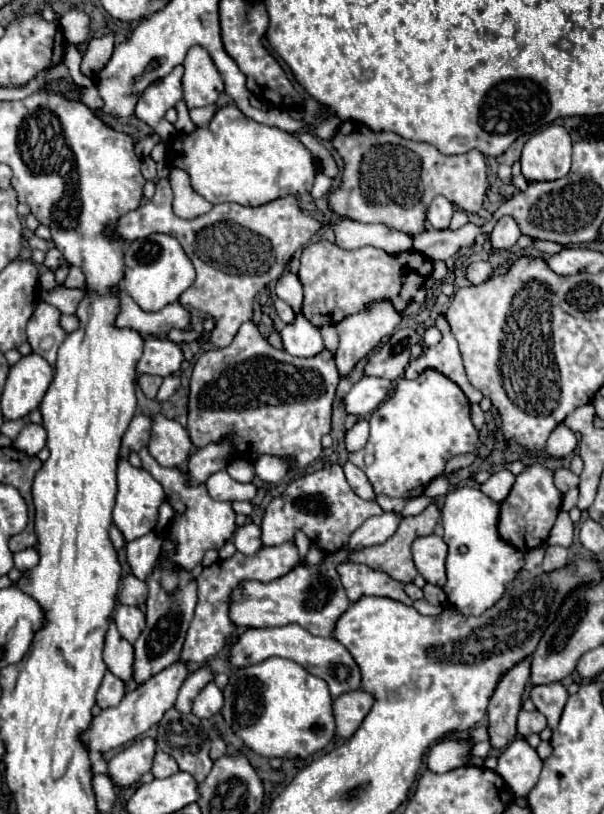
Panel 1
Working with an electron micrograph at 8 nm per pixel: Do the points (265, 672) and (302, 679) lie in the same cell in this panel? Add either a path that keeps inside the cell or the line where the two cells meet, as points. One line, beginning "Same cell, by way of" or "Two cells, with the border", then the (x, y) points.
Same cell, by way of (276, 667), (289, 683)

